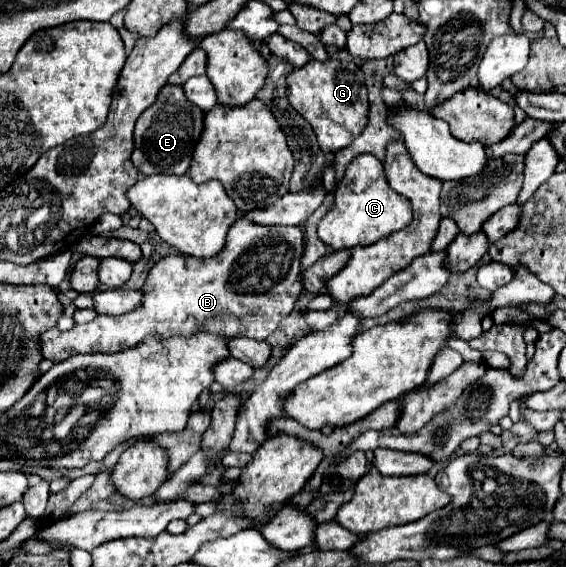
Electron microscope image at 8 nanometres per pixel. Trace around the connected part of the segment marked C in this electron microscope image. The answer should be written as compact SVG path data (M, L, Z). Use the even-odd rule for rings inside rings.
M359 155L347 167L347 173L335 193L335 205L319 221L317 235L325 245L333 247L333 251L341 251L353 247L367 247L399 229L405 229L411 221L411 203L389 187L383 163L373 155Z

